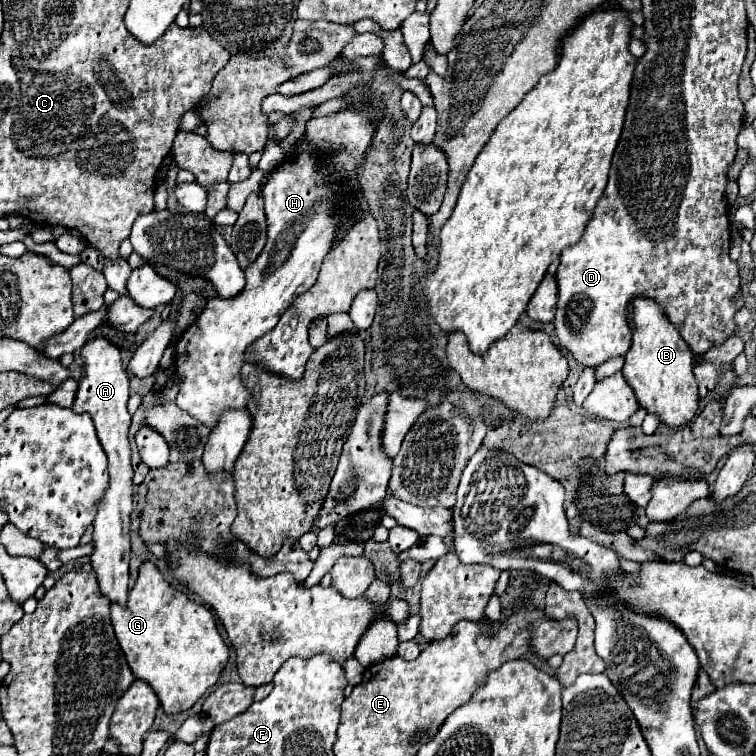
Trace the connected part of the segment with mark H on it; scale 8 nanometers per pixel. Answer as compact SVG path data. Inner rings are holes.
M347 109L347 111L335 113L335 115L327 115L327 117L319 117L319 119L311 119L311 121L307 121L307 137L311 139L311 143L307 145L307 151L299 153L299 155L295 157L295 161L291 161L291 163L281 163L281 165L279 165L279 167L267 177L267 183L263 185L263 191L261 191L261 195L263 195L263 199L265 199L265 215L267 215L267 245L265 245L265 249L261 251L261 257L257 257L257 261L253 261L253 263L247 267L247 273L245 273L245 281L247 281L247 283L245 283L243 291L241 291L239 295L231 297L231 299L221 299L221 297L209 299L207 305L205 305L205 309L203 309L203 313L199 315L199 319L197 319L193 325L189 325L189 327L185 329L185 333L181 335L181 339L179 339L177 347L175 347L175 351L177 351L175 375L177 375L177 379L179 379L179 393L177 393L175 403L177 403L181 409L185 409L191 417L195 417L195 419L201 421L203 425L207 425L209 429L215 429L215 427L217 427L219 417L221 417L225 411L229 411L229 409L245 409L247 403L253 399L251 391L247 391L247 387L245 387L243 381L241 381L241 365L245 363L245 351L247 351L249 345L255 343L255 339L263 337L265 333L269 333L269 331L277 325L281 313L291 305L291 301L295 301L295 297L297 297L299 293L307 291L307 289L315 283L315 277L317 277L317 273L319 273L321 261L323 261L325 255L329 253L331 243L333 243L333 237L335 237L335 231L337 231L337 225L339 225L339 219L333 215L333 207L337 205L337 197L339 197L341 193L345 193L345 189L347 189L347 191L355 191L355 189L359 189L359 183L357 183L357 175L359 175L359 171L357 171L357 161L365 155L367 145L369 145L369 141L371 141L371 135L373 135L373 125L369 123L369 119L363 117L363 115L353 113L353 109ZM331 145L341 145L341 147L345 147L345 149L339 151L339 157L337 157L337 163L339 163L339 165L333 167L333 169L321 169L321 171L317 171L317 167L315 167L315 157L317 157L317 153L321 153L321 151L329 151ZM339 181L343 181L343 183L347 181L347 183L345 183L347 187L345 187L345 189L335 189L335 183L339 183Z

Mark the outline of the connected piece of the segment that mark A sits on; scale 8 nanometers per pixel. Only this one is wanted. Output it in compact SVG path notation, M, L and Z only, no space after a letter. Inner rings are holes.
M101 335L89 339L83 345L79 357L83 361L83 375L79 379L79 387L71 411L91 415L97 429L97 437L109 457L109 489L103 495L103 501L99 501L99 513L93 521L95 549L91 553L91 565L99 577L101 593L107 595L111 601L125 605L127 591L129 591L127 583L129 583L129 553L131 553L129 523L133 511L133 483L131 483L133 469L131 469L129 441L127 441L127 431L131 423L131 415L127 413L129 377L125 373L119 349Z

